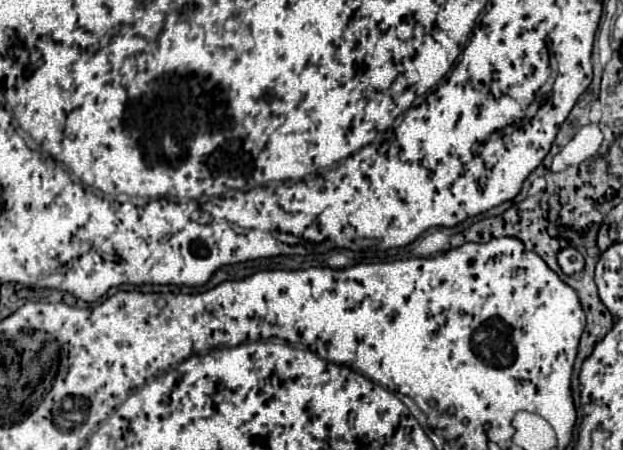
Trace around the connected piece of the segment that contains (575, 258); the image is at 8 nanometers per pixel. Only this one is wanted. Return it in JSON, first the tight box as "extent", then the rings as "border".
{"extent":[558,248,584,276],"border":[[[564,248],[558,252],[558,264],[564,274],[572,276],[584,268],[584,258],[576,248]]]}

